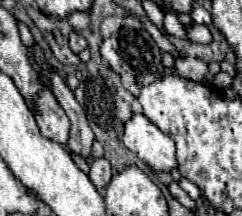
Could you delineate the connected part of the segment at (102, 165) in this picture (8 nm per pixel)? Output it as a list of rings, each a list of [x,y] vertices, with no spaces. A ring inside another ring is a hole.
[[[94,158],[92,164],[90,164],[90,172],[88,172],[92,184],[96,184],[98,190],[104,190],[106,184],[110,182],[112,178],[112,168],[110,168],[110,162],[106,158]]]

